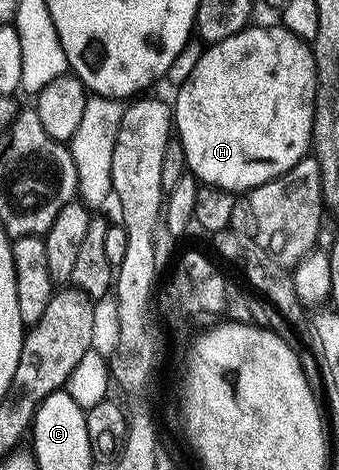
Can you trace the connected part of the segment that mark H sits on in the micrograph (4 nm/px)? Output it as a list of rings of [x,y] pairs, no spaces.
[[[250,26],[231,38],[223,38],[218,44],[208,45],[204,50],[206,52],[194,62],[189,77],[181,84],[181,89],[177,92],[177,104],[172,105],[175,136],[182,144],[186,169],[196,176],[202,185],[221,188],[224,192],[244,194],[255,186],[263,186],[263,182],[271,182],[277,176],[282,176],[287,170],[291,170],[291,166],[295,166],[295,162],[299,162],[310,151],[313,142],[313,107],[317,89],[313,50],[306,41],[280,26],[274,26],[274,28]]]

